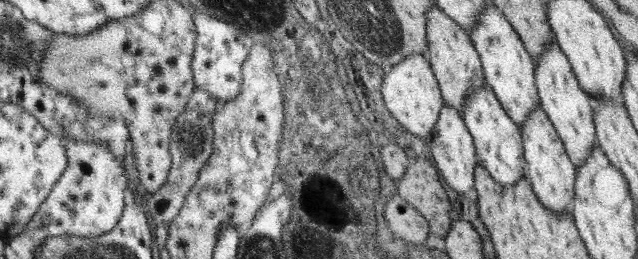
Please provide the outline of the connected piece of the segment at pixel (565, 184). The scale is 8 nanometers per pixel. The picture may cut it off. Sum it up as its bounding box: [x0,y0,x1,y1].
[520,107,577,214]

